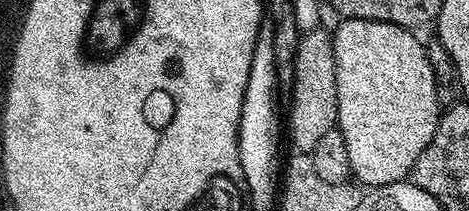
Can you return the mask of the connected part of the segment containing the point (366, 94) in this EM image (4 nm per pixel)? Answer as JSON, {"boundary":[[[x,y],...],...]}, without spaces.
{"boundary":[[[346,17],[339,23],[337,29],[331,30],[334,75],[338,75],[336,128],[342,131],[342,139],[346,139],[352,177],[364,187],[398,183],[411,174],[418,155],[422,155],[430,139],[434,139],[442,112],[425,42],[420,42],[413,30],[385,21]]]}

